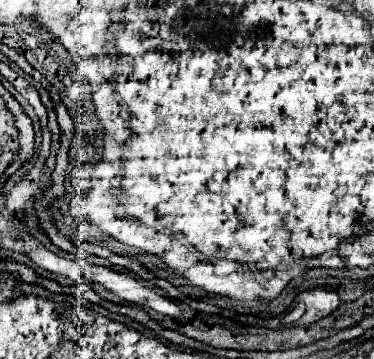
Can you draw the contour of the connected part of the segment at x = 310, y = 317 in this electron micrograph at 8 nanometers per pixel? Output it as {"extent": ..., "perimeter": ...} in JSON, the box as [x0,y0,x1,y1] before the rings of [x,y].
{"extent":[297,286,339,326],"perimeter":[[[317,286],[313,290],[303,290],[299,294],[301,302],[305,304],[305,314],[297,320],[297,326],[313,324],[325,316],[329,316],[339,306],[339,296],[333,288]]]}

